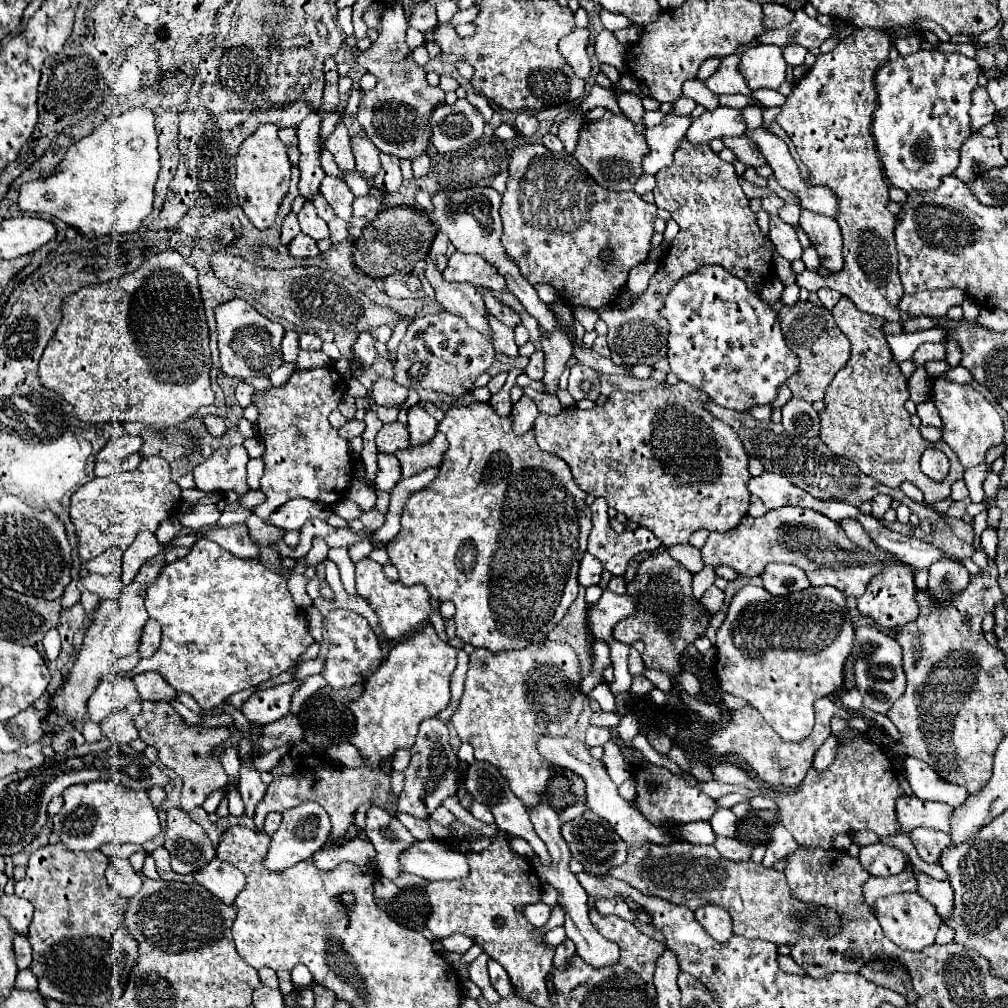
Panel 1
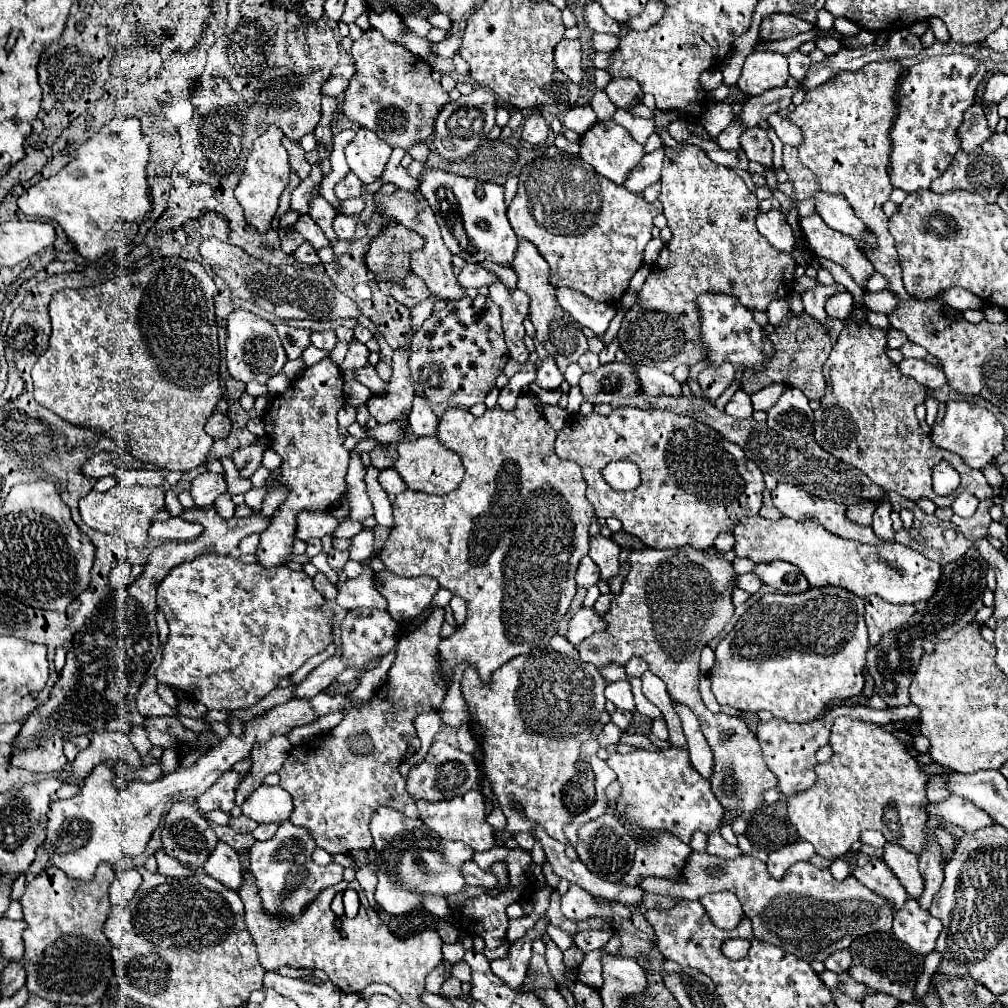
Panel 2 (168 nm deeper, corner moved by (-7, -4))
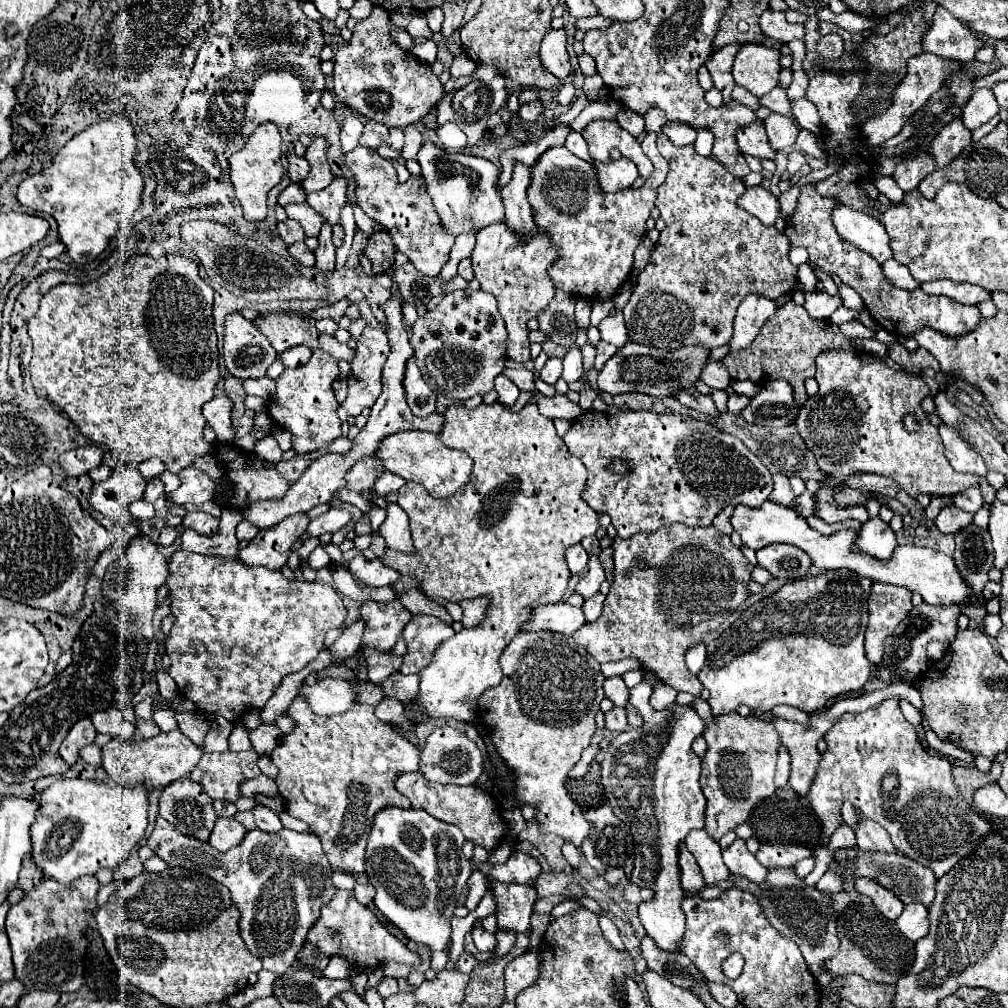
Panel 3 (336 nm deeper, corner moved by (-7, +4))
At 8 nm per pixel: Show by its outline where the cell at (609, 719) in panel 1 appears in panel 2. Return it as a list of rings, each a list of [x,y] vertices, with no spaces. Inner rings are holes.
[[[617,709],[615,713],[611,713],[611,721],[613,721],[621,731],[627,731],[627,729],[633,725],[633,713],[631,713],[631,711],[623,711],[623,709]]]

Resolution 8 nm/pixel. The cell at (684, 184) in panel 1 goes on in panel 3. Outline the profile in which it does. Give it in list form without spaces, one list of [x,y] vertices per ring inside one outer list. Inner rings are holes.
[[[663,131],[657,137],[657,147],[669,163],[667,179],[657,193],[657,209],[661,211],[661,219],[665,219],[667,227],[661,231],[647,267],[637,275],[637,285],[623,309],[629,341],[669,351],[685,345],[701,345],[709,349],[721,347],[731,339],[733,319],[741,299],[749,293],[761,293],[777,299],[793,291],[797,283],[797,267],[789,261],[791,245],[775,227],[763,227],[759,219],[739,207],[737,199],[747,187],[743,179],[729,173],[723,163],[713,157],[699,155],[693,149],[695,145],[673,145]]]

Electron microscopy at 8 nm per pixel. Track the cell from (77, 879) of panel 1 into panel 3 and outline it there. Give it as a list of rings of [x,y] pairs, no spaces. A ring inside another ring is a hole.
[[[83,875],[71,883],[43,877],[19,903],[7,913],[7,935],[13,949],[15,977],[29,989],[75,993],[85,983],[85,955],[89,941],[85,937],[89,919],[97,911],[99,881],[95,875]]]

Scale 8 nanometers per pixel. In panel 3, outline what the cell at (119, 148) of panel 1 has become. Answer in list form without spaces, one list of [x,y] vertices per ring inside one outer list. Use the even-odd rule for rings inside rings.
[[[113,115],[111,119],[99,121],[91,127],[87,127],[85,131],[81,131],[79,135],[75,135],[53,159],[53,163],[43,169],[37,175],[27,177],[17,191],[17,199],[21,205],[33,209],[33,211],[41,211],[41,213],[49,213],[55,217],[57,225],[59,225],[59,239],[65,243],[67,253],[71,255],[71,259],[75,263],[89,263],[93,261],[115,237],[119,225],[117,225],[117,213],[127,213],[131,217],[131,213],[135,213],[141,205],[141,193],[145,189],[143,177],[137,171],[135,163],[133,163],[133,153],[135,153],[135,133],[133,133],[133,125],[131,119],[127,115]]]

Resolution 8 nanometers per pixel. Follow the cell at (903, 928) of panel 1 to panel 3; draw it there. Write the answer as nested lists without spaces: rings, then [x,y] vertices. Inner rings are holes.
[[[923,903],[905,905],[903,913],[897,919],[897,927],[911,941],[923,939],[929,933],[929,911],[927,911],[927,907]]]

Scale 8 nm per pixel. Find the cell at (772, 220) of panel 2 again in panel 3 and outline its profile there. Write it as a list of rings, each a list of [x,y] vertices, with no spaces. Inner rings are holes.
[[[749,187],[739,197],[739,205],[745,211],[749,211],[751,215],[755,215],[767,227],[775,225],[777,217],[781,215],[781,203],[779,203],[779,199],[771,191],[765,191],[763,187]]]

